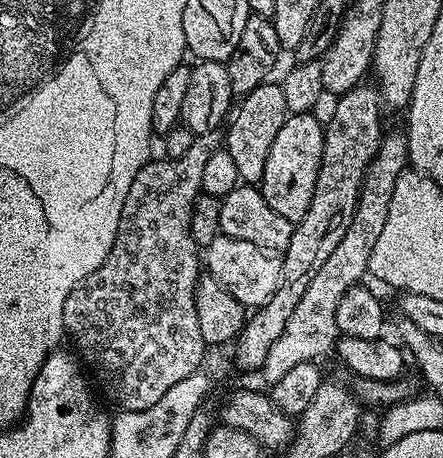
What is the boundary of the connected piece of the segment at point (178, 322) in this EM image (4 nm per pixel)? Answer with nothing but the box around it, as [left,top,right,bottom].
[63,132,223,411]

